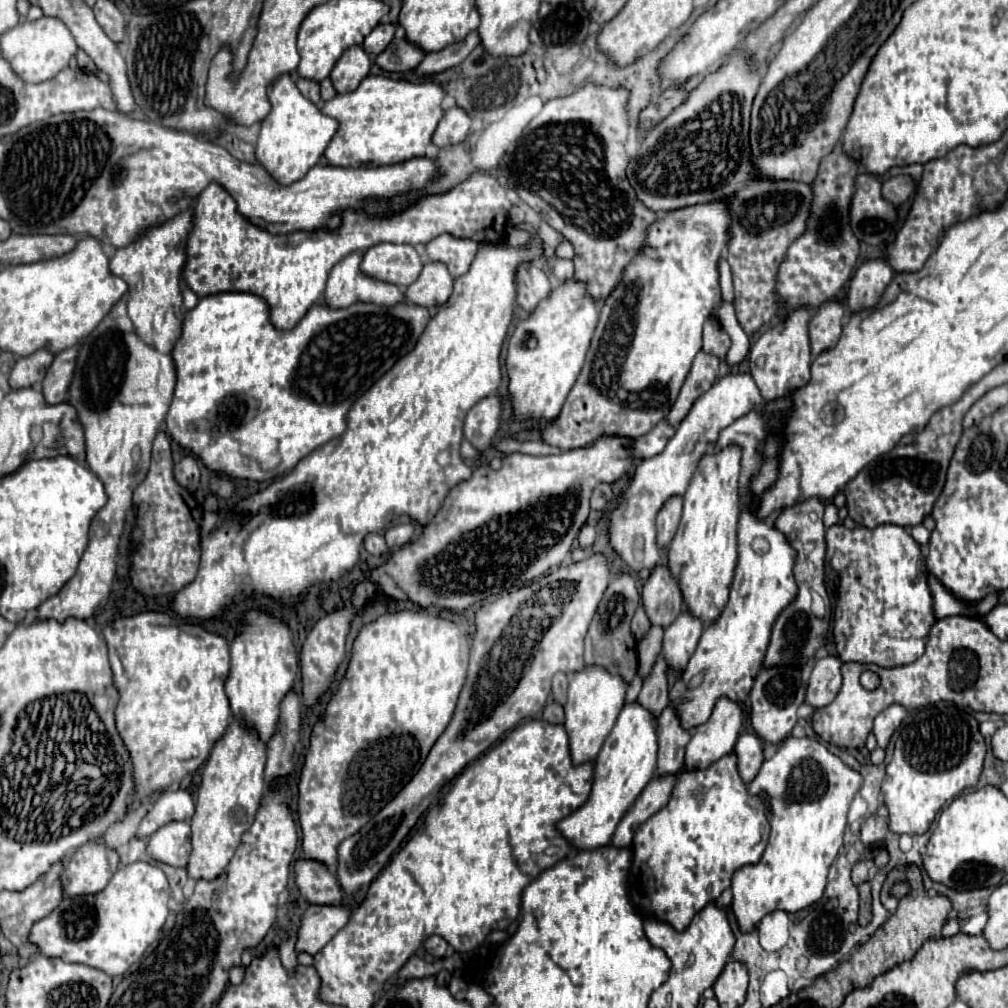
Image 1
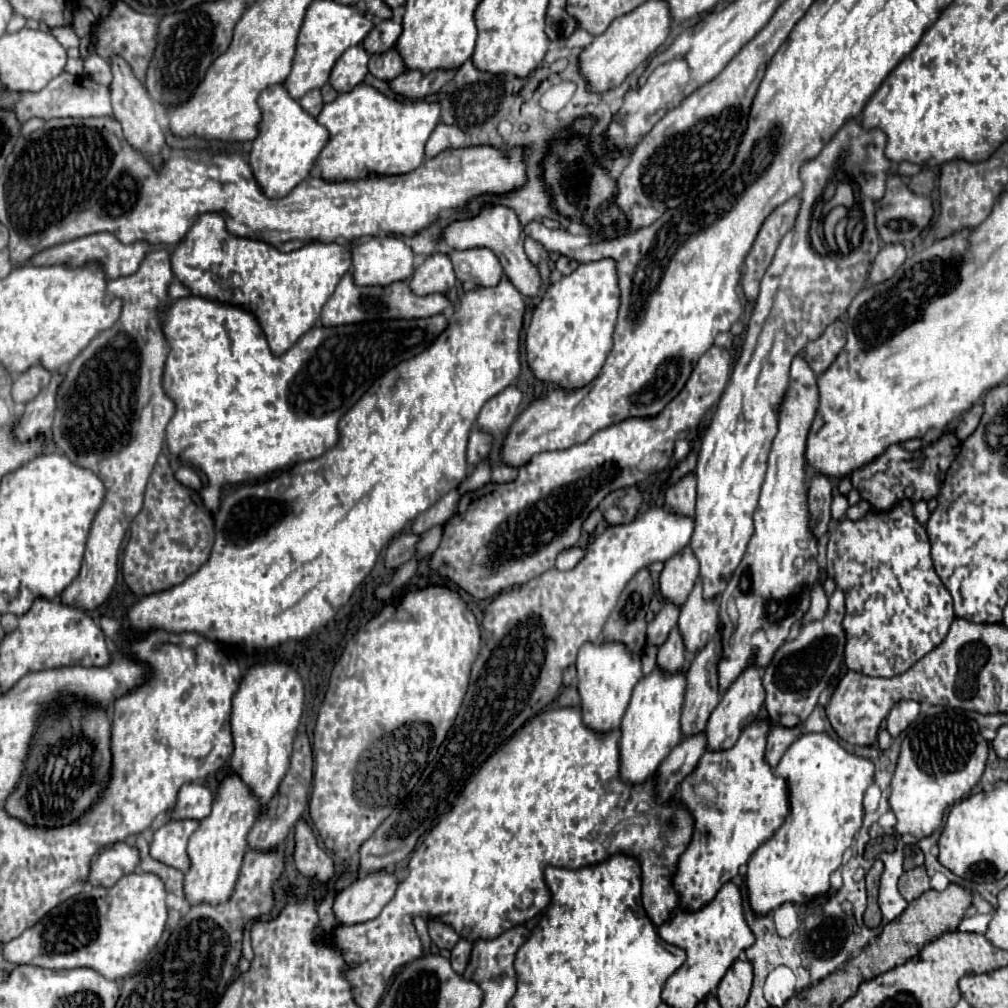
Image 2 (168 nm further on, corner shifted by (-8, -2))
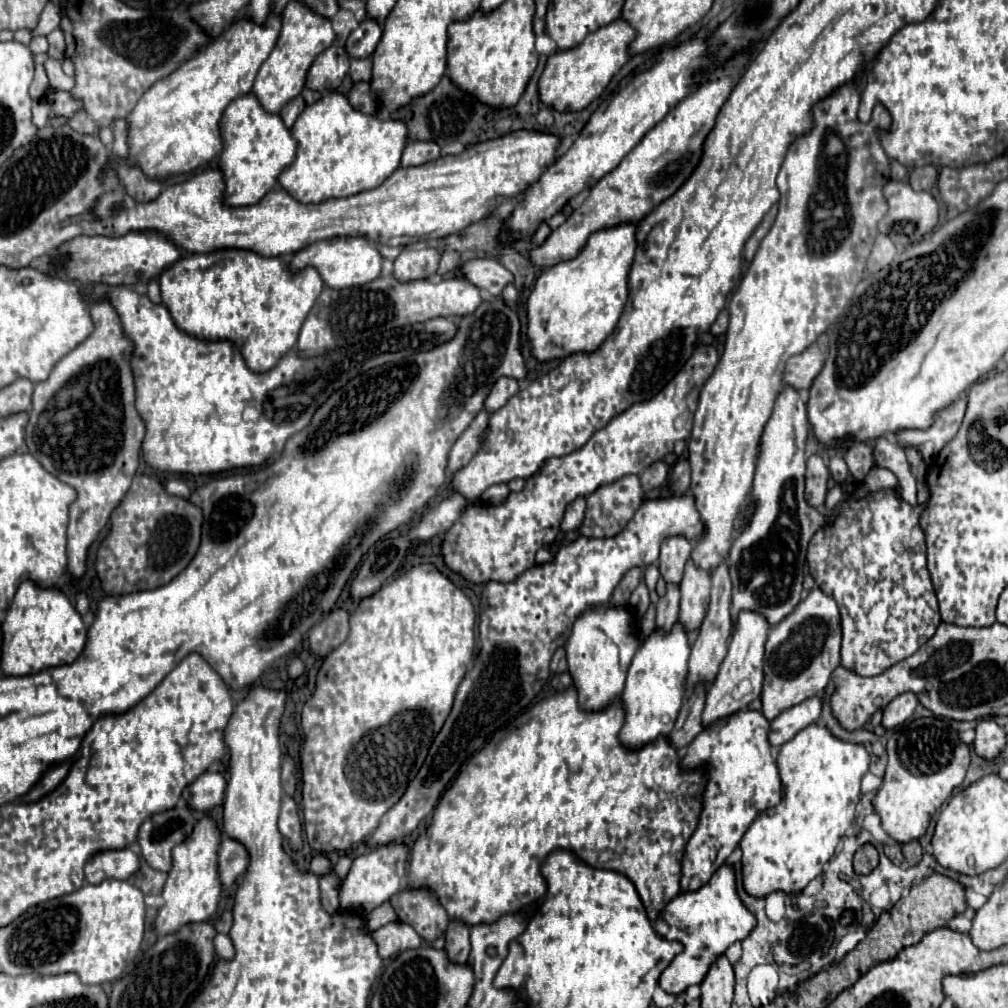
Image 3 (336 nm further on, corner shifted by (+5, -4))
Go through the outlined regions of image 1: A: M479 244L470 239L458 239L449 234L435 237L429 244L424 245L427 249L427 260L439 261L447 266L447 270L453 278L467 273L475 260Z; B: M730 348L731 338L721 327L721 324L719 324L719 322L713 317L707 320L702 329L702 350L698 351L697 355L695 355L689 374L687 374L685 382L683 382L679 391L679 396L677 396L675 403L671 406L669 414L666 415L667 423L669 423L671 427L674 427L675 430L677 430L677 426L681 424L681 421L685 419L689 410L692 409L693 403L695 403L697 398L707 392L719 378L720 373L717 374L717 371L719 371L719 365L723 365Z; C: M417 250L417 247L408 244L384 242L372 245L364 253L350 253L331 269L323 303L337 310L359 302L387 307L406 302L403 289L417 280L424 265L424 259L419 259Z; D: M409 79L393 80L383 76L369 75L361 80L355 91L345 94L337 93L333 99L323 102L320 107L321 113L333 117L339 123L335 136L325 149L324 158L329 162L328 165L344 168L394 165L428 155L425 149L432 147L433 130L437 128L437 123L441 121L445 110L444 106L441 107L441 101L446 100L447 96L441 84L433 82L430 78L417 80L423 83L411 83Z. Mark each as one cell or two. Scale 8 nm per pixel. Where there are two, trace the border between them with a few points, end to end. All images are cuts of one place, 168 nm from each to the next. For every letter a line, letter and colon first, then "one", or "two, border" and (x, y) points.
A: one
B: two, border (701, 350), (714, 354), (723, 362)
C: two, border (362, 253), (359, 266), (362, 272), (378, 280), (392, 282), (402, 289)
D: one

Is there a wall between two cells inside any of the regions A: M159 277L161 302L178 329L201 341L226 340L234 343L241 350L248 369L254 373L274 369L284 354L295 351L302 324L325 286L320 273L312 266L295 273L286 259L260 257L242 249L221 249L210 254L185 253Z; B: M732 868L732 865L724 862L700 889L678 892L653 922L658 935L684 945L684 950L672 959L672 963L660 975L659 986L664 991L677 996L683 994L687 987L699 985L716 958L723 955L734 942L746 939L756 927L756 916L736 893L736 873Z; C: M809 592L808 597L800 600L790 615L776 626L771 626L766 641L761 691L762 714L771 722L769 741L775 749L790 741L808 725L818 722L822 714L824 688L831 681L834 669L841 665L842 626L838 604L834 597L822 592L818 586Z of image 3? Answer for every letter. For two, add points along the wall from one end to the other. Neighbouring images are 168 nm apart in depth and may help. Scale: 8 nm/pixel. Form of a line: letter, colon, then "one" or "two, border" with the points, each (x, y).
A: one
B: one
C: two, border (823, 697), (820, 695), (808, 696), (797, 704), (782, 710), (770, 721)

